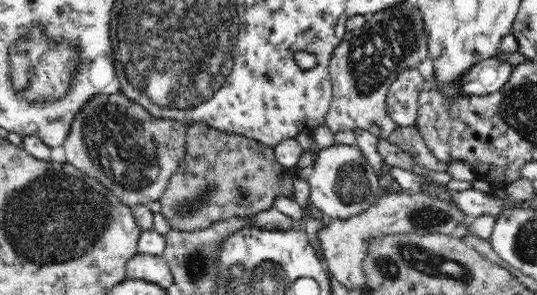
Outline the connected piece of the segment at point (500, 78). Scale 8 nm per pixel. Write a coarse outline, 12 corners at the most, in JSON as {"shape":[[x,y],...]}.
{"shape":[[496,57],[462,76],[459,92],[482,96],[500,91],[514,65]]}

